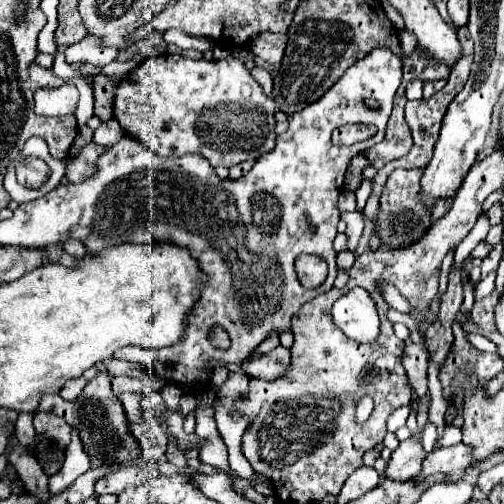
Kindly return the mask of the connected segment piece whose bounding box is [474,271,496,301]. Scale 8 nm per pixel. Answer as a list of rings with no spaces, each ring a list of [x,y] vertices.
[[[492,271],[476,285],[474,289],[475,301],[481,300],[491,294],[495,288],[495,278],[496,272]]]

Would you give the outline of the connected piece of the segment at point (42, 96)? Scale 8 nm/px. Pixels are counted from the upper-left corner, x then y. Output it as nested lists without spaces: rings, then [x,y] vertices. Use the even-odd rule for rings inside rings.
[[[73,84],[59,88],[41,88],[35,92],[35,112],[39,116],[67,116],[75,114],[79,90]]]

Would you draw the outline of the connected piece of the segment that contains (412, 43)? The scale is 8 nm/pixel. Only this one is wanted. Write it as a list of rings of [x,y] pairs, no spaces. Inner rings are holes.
[[[405,29],[402,31],[404,32],[399,33],[399,40],[403,53],[408,56],[414,51],[417,42],[413,34],[406,32]]]

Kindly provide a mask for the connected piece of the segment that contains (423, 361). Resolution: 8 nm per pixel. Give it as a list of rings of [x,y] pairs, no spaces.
[[[407,344],[403,350],[403,368],[409,384],[421,398],[427,394],[427,352],[419,344]]]

